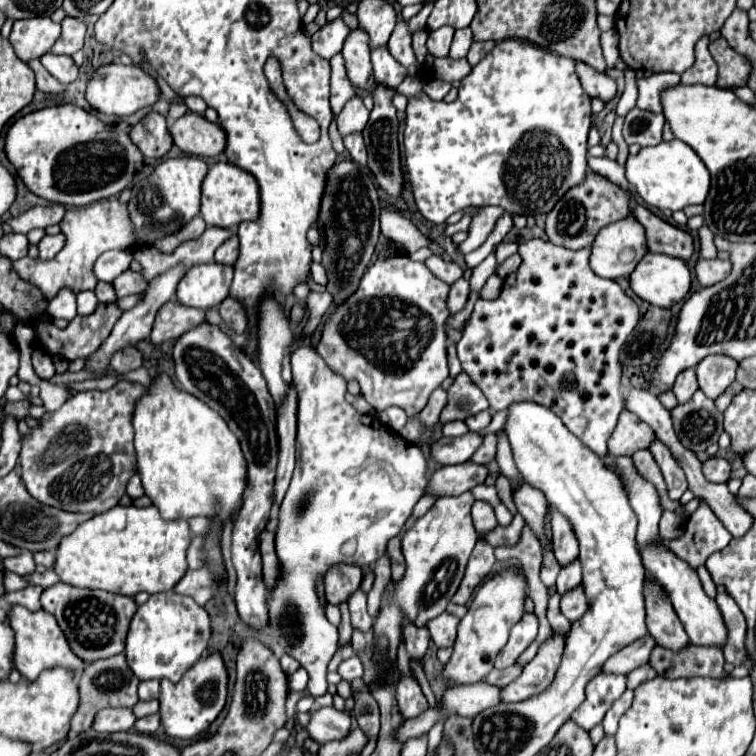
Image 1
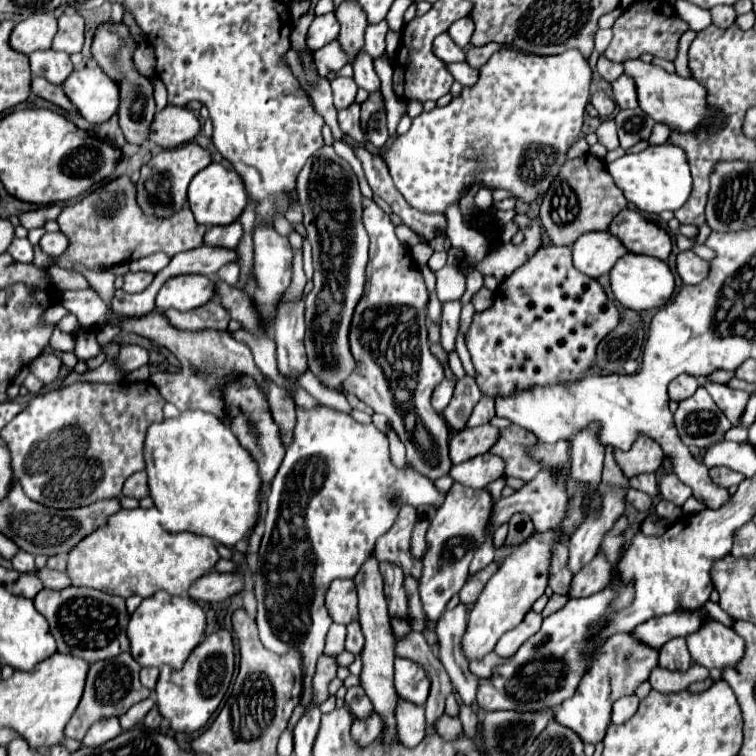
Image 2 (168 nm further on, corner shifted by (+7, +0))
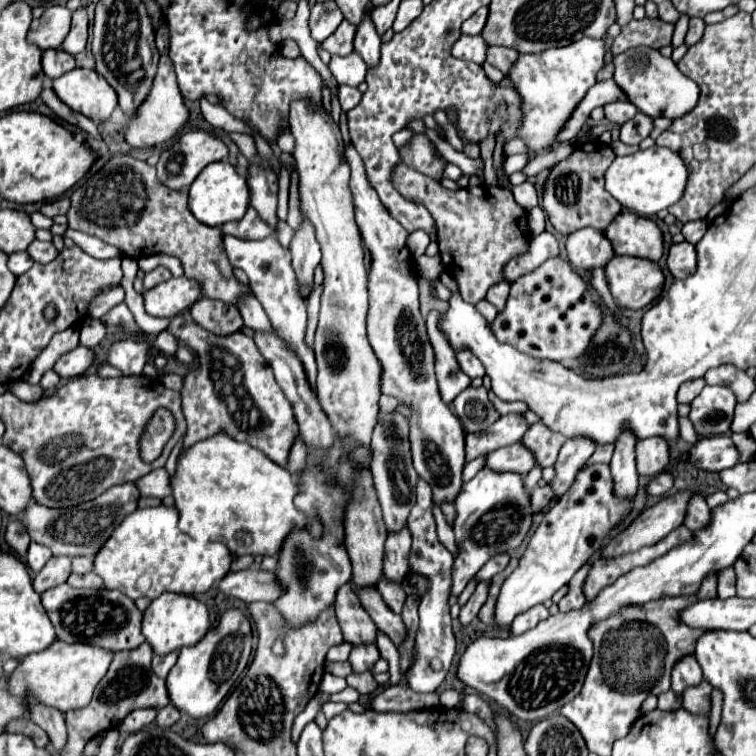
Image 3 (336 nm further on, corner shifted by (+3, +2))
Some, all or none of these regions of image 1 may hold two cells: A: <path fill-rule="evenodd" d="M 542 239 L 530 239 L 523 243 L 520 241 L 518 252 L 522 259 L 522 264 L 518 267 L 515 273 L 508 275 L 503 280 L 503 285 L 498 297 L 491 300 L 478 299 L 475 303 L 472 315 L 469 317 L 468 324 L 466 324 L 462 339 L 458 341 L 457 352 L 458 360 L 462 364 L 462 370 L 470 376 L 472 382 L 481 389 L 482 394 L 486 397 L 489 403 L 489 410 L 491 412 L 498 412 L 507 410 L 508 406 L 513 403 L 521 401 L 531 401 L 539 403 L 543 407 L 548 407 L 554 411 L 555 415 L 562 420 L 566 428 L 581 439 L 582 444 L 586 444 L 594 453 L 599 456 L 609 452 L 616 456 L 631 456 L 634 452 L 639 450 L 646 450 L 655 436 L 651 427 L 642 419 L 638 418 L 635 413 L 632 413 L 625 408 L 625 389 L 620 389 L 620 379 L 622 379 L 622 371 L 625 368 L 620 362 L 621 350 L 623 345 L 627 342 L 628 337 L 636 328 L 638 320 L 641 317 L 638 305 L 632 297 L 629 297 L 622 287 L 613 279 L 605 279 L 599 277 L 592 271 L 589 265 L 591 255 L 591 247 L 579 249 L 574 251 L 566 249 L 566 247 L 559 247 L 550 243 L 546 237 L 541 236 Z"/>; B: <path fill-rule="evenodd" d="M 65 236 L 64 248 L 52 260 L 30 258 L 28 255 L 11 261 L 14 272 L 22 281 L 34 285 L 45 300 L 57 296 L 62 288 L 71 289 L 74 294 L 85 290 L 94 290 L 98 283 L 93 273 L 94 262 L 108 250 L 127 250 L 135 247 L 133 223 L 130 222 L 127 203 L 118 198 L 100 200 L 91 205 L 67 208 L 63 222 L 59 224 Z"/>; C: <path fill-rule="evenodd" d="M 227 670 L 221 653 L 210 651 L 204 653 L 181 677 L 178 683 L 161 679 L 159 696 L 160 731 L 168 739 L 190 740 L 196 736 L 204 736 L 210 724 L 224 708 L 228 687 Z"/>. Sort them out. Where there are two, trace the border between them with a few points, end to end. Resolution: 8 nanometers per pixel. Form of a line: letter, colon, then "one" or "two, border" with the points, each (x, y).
A: two, border (625, 408), (618, 415), (615, 427), (607, 439), (606, 449), (608, 451)
B: one
C: one

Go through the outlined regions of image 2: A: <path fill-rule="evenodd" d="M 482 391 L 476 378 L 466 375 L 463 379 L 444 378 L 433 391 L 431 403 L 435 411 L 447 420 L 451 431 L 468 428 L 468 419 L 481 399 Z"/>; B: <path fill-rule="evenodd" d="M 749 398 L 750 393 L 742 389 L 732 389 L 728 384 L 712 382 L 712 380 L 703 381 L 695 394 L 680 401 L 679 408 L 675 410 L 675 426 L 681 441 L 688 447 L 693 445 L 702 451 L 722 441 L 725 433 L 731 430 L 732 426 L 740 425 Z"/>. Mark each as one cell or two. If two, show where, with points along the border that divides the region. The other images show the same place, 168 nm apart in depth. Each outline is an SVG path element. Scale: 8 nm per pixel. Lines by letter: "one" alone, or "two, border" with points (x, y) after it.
A: two, border (457, 379), (454, 391), (442, 413)
B: two, border (702, 383), (715, 405), (732, 425)

